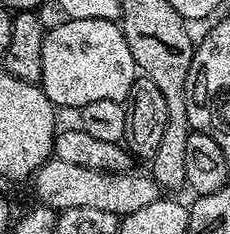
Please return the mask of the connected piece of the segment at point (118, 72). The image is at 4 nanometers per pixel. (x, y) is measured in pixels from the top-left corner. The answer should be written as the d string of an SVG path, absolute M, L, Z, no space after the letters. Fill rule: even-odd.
M79 18L71 20L62 19L62 24L57 24L48 29L43 38L43 74L41 75L41 89L47 98L58 109L73 108L80 110L91 102L128 101L131 86L137 81L139 69L131 56L130 47L121 29L120 23L99 18Z

